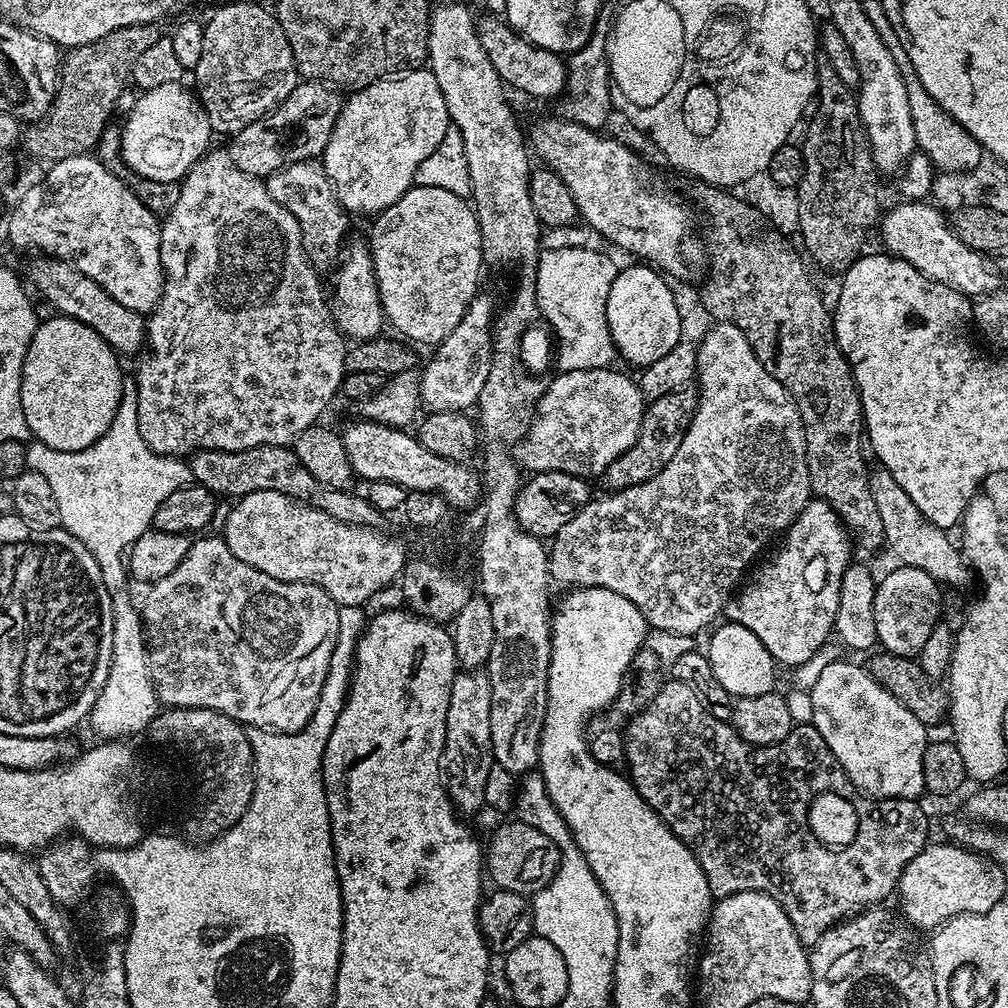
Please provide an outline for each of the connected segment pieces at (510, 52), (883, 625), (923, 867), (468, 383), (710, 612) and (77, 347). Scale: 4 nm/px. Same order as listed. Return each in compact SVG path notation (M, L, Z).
M488 19L492 20L481 23L478 28L482 50L486 50L486 58L490 58L494 70L509 89L517 88L518 91L525 92L528 96L537 96L540 100L548 100L565 91L568 69L557 53L539 48L524 36L519 36L503 19Z
M897 565L877 583L874 596L874 624L877 643L890 653L917 657L939 623L941 589L932 576L918 567Z
M929 843L900 875L899 911L913 929L935 930L947 920L979 917L996 905L1006 891L1006 874L995 860L959 843L951 843Z
M477 291L466 314L462 314L462 322L446 334L441 344L435 345L432 361L419 373L420 402L428 412L464 412L479 401L482 386L486 386L492 357L492 322L498 304L484 291Z
M716 322L711 325L713 328L698 340L696 349L696 375L695 379L700 380L698 391L700 401L696 407L694 418L690 426L684 432L682 446L678 446L678 451L670 462L654 478L650 478L641 484L635 484L629 488L621 488L618 492L603 494L597 498L589 499L588 504L578 515L570 518L562 530L558 530L555 536L551 537L548 554L548 574L553 581L560 584L568 584L569 589L573 588L605 588L614 590L614 594L622 594L630 602L634 602L636 609L642 613L645 622L658 631L670 631L678 635L688 635L695 637L707 624L717 623L716 615L725 611L730 597L737 591L741 583L740 575L744 571L749 571L748 563L771 542L787 532L802 514L802 510L808 501L813 499L812 487L810 486L810 474L808 473L808 463L806 462L806 438L804 437L804 427L800 412L796 408L791 396L786 389L775 380L758 362L750 342L746 342L746 334L738 330L738 326L727 322Z
M70 316L43 319L23 362L20 397L29 433L62 453L88 449L106 432L120 405L124 374L117 353L92 328Z

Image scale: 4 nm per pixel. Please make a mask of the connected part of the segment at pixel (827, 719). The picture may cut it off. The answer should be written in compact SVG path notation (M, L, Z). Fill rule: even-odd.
M841 658L835 660L834 663L828 664L826 670L822 670L822 674L818 674L818 682L814 682L814 686L810 689L812 696L812 716L810 722L818 730L818 734L822 734L822 738L826 742L826 746L830 746L830 750L834 754L834 758L842 766L842 770L850 778L850 782L865 797L875 798L876 800L897 800L898 798L906 798L914 800L925 795L924 779L922 778L922 754L926 754L926 746L930 743L929 729L922 723L918 722L918 718L914 718L914 714L910 714L910 710L906 710L906 706L902 706L902 702L898 702L898 698L894 698L894 694L890 694L884 687L876 681L868 673L867 667L856 664L847 664L847 659Z

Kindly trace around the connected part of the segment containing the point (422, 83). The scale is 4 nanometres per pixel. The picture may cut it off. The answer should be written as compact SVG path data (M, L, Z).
M420 66L415 70L405 71L403 76L404 80L396 80L400 78L385 78L375 80L373 84L367 84L365 88L355 89L355 91L349 95L352 97L350 97L349 100L347 97L347 99L343 101L340 113L336 119L336 125L330 134L330 142L324 147L322 157L324 169L330 178L332 188L336 191L337 200L339 200L340 205L344 207L344 211L349 214L355 214L355 212L372 212L371 214L379 214L385 212L394 202L398 202L398 198L402 198L402 194L406 194L409 188L416 184L416 171L418 170L418 166L422 166L422 162L426 162L426 158L430 158L430 154L434 154L434 150L438 150L438 146L450 126L448 111L446 110L446 98L442 98L442 90L438 90L438 82L434 78L431 70L427 67Z

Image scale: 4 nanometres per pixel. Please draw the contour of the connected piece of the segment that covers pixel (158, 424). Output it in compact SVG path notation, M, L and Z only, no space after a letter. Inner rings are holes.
M208 150L200 157L200 159L192 167L187 176L182 180L180 187L180 199L175 201L167 209L168 217L163 217L160 225L160 257L162 258L162 266L164 267L164 295L152 309L146 320L146 351L139 357L140 365L136 368L134 379L136 389L138 390L138 430L142 430L142 438L146 442L146 446L150 446L150 450L158 456L175 456L183 457L183 452L187 454L195 453L197 450L211 450L214 452L241 452L247 448L254 446L288 446L297 438L298 434L302 434L302 430L309 428L311 424L317 423L321 419L320 415L328 408L328 403L341 391L346 371L344 368L344 355L346 351L346 340L339 328L336 327L336 321L333 317L329 301L324 301L324 292L320 289L321 277L318 275L311 262L308 260L307 254L302 246L302 238L300 237L300 227L294 218L294 214L290 214L290 210L286 210L278 202L274 202L274 198L270 198L268 193L268 185L263 179L246 174L242 169L236 168L234 162L228 156L227 151Z

